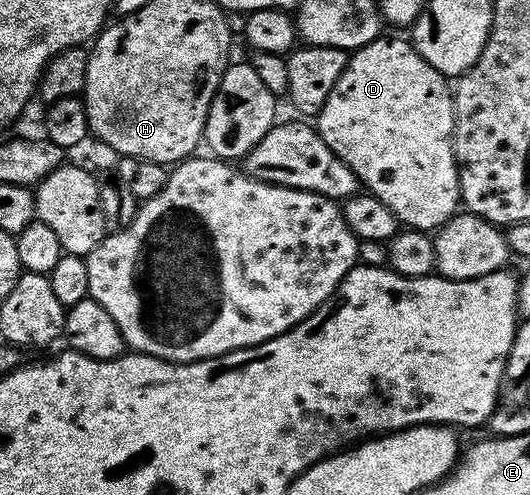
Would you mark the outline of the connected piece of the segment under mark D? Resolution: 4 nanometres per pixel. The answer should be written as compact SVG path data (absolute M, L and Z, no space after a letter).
M381 36L374 39L370 44L351 51L348 63L346 64L346 72L342 72L342 76L338 76L338 84L334 84L334 92L330 92L330 96L326 96L326 104L322 104L322 112L317 114L314 119L314 125L320 131L322 140L326 140L326 144L330 149L352 169L354 176L358 176L361 187L367 193L373 194L378 200L382 200L382 204L386 204L386 208L390 208L390 212L394 212L397 223L413 230L435 231L447 218L457 213L458 207L461 205L458 168L456 167L456 157L452 147L452 133L454 132L453 93L454 90L450 85L449 79L445 75L439 74L418 53L411 41L404 39L403 42L400 38Z

